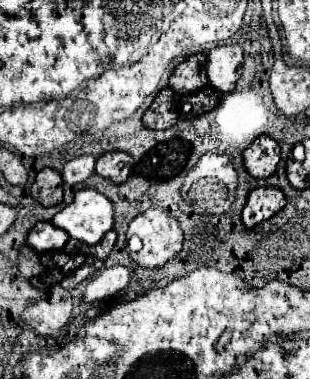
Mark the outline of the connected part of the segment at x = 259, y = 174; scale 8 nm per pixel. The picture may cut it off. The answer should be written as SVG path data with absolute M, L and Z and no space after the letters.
M258 136L244 152L244 168L252 178L268 178L280 162L280 148L270 136Z

